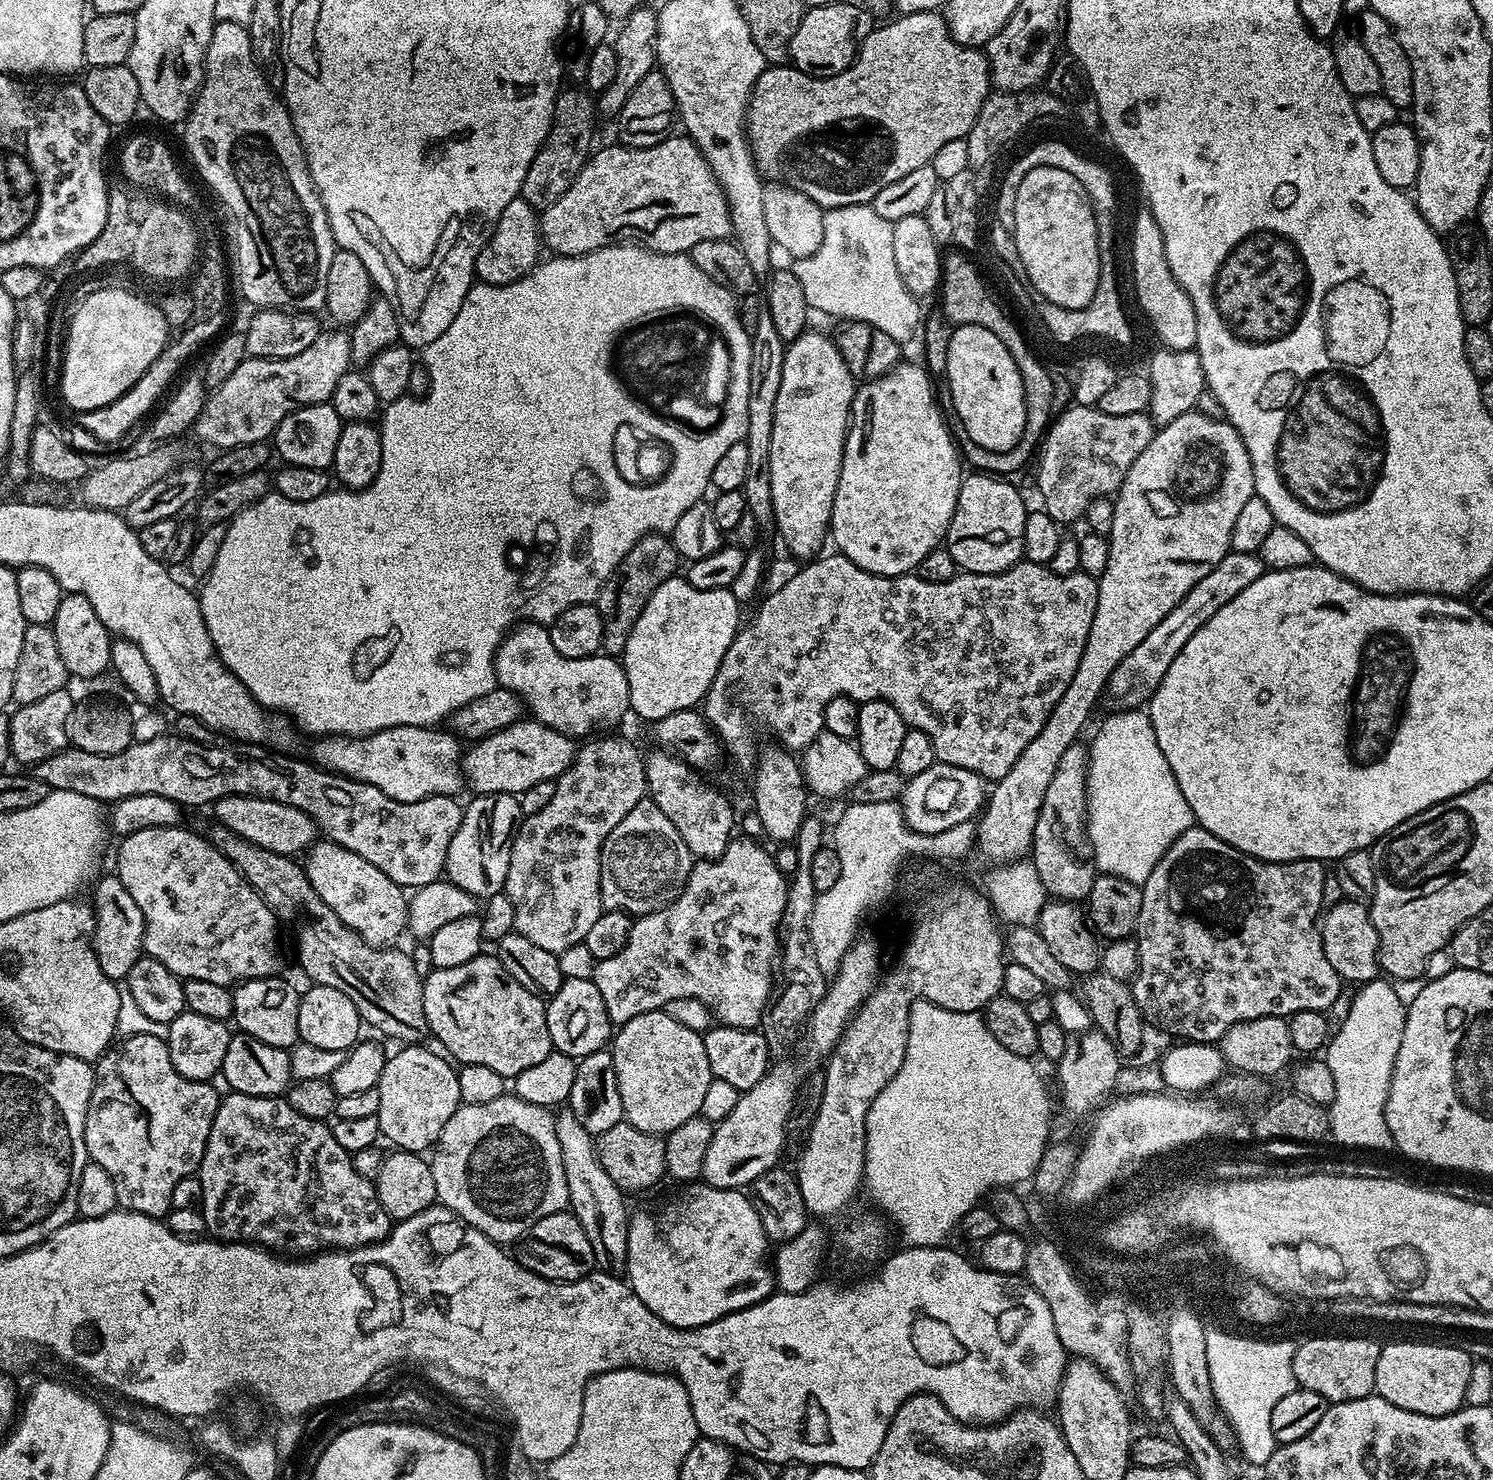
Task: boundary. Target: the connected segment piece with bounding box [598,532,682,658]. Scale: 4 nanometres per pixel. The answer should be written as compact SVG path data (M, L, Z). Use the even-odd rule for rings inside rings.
M659 532L643 536L626 558L614 570L614 574L604 583L598 597L600 617L604 623L604 637L600 643L603 655L620 658L624 655L626 638L630 638L630 630L634 630L634 622L638 622L638 614L646 610L646 602L650 602L650 594L658 590L662 582L673 579L677 575L676 567L682 564L682 557L676 552L671 539Z

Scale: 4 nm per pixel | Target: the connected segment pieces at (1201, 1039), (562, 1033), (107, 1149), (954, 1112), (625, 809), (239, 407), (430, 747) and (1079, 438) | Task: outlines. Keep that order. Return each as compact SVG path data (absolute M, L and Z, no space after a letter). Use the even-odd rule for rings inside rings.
M1193 826L1172 843L1162 854L1158 866L1143 882L1142 910L1138 914L1138 922L1134 939L1138 950L1138 966L1130 981L1134 1002L1141 1012L1143 1019L1149 1025L1161 1028L1172 1036L1180 1036L1181 1041L1194 1044L1216 1044L1238 1022L1250 1022L1250 1018L1263 1016L1290 1017L1302 1010L1314 1010L1327 1013L1332 1003L1342 994L1342 981L1338 974L1334 974L1334 966L1326 958L1326 950L1322 950L1318 921L1322 916L1320 903L1324 900L1324 868L1322 860L1295 860L1294 862L1266 862L1254 858L1245 852L1239 852L1234 846L1214 838L1210 830ZM1176 924L1192 924L1192 928L1176 928Z
M582 978L565 980L558 994L547 1001L546 1007L546 1026L550 1030L555 1051L579 1058L603 1052L609 1047L614 1035L614 1025L606 1014L606 1002L602 1002L602 994L598 994L598 986L594 981Z
M140 1032L137 1036L130 1037L129 1040L122 1040L111 1050L105 1052L94 1064L96 1081L94 1082L94 1090L86 1114L86 1126L84 1127L86 1150L88 1151L89 1161L102 1166L102 1170L106 1170L106 1174L110 1174L110 1179L114 1181L114 1191L118 1194L118 1205L123 1211L164 1218L167 1217L167 1212L171 1213L173 1211L172 1195L174 1194L174 1186L178 1186L178 1182L182 1182L182 1178L195 1176L199 1173L200 1163L206 1150L206 1142L210 1138L210 1126L214 1122L214 1114L218 1110L222 1098L212 1089L211 1083L182 1078L182 1074L178 1074L178 1070L174 1070L174 1062L170 1062L168 1041L163 1035L151 1036L148 1032Z
M916 1000L912 1003L910 1010L910 1026L908 1027L908 1041L906 1042L906 1058L894 1074L894 1078L884 1089L878 1098L870 1106L866 1114L866 1154L864 1155L864 1179L862 1181L863 1191L868 1191L868 1196L881 1208L889 1221L896 1223L900 1231L901 1245L910 1248L934 1248L945 1243L944 1240L952 1231L957 1231L969 1210L977 1207L980 1200L989 1195L993 1190L999 1190L1009 1186L1017 1186L1023 1182L1031 1181L1036 1172L1038 1162L1042 1158L1045 1148L1048 1147L1048 1125L1050 1123L1050 1111L1048 1112L1048 1092L1036 1073L1033 1061L1026 1056L1010 1054L994 1034L984 1025L983 1015L975 1012L951 1012L945 1008L939 1008L937 1004L929 1000Z
M604 734L599 738L589 739L579 745L572 765L555 779L554 798L550 798L550 802L543 810L538 810L538 814L530 814L521 819L520 829L516 831L516 837L512 843L510 870L506 874L503 892L510 898L510 902L514 902L515 932L522 934L522 938L530 938L530 942L534 942L534 946L542 946L542 950L550 950L557 954L570 950L570 946L582 944L586 934L590 934L590 929L593 928L594 922L598 922L600 913L604 908L602 894L600 893L600 855L604 849L604 843L608 835L614 830L614 826L618 826L618 822L622 822L622 818L626 818L626 814L630 814L630 810L634 810L634 806L638 806L638 802L645 799L648 790L648 779L644 773L646 760L642 752L640 756L639 750L630 741L623 740L620 736L612 735L616 734Z
M322 330L318 338L314 338L314 342L306 346L302 354L294 354L294 358L281 360L245 358L238 366L238 370L230 374L230 378L226 378L218 387L209 391L208 400L202 406L202 414L198 414L194 425L197 438L204 444L213 444L216 450L237 448L243 444L259 444L267 441L275 433L276 427L294 410L311 404L329 403L334 394L334 386L338 384L338 378L349 372L352 364L349 333L344 330L336 331L340 332Z
M394 726L393 728L387 728L386 730L378 730L372 736L334 736L329 734L323 738L317 739L315 742L317 744L316 757L314 757L314 760L319 767L335 772L341 776L346 776L349 780L357 780L359 784L369 784L370 786L374 786L378 790L382 790L382 794L386 794L386 798L394 798L394 802L406 802L409 804L410 802L425 800L431 796L455 797L457 795L456 791L462 786L465 787L466 784L466 777L462 771L461 741L453 736L451 731L445 730L440 726L429 726L427 728L423 728L422 726Z
M1081 404L1068 406L1064 412L1049 423L1048 431L1038 452L1040 469L1036 472L1036 484L1040 487L1042 510L1050 514L1057 524L1067 526L1071 520L1076 520L1087 513L1090 502L1111 497L1119 492L1134 458L1146 450L1146 446L1154 435L1154 425L1147 412L1138 414L1102 414L1099 406L1087 408Z

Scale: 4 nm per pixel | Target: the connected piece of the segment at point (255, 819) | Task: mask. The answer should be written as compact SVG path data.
M223 796L216 801L214 811L216 811L217 820L215 823L219 827L228 828L240 839L279 856L299 857L299 852L300 855L307 853L318 839L318 829L311 816L294 806L286 806L266 798Z

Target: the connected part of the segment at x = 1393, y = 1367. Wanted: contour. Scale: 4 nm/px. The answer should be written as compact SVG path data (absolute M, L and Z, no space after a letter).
M1384 1344L1378 1354L1378 1370L1376 1371L1375 1395L1386 1398L1386 1402L1394 1402L1394 1406L1402 1406L1402 1410L1410 1410L1414 1414L1427 1416L1445 1416L1456 1412L1464 1404L1466 1381L1470 1379L1470 1370L1474 1360L1463 1347L1452 1344Z

